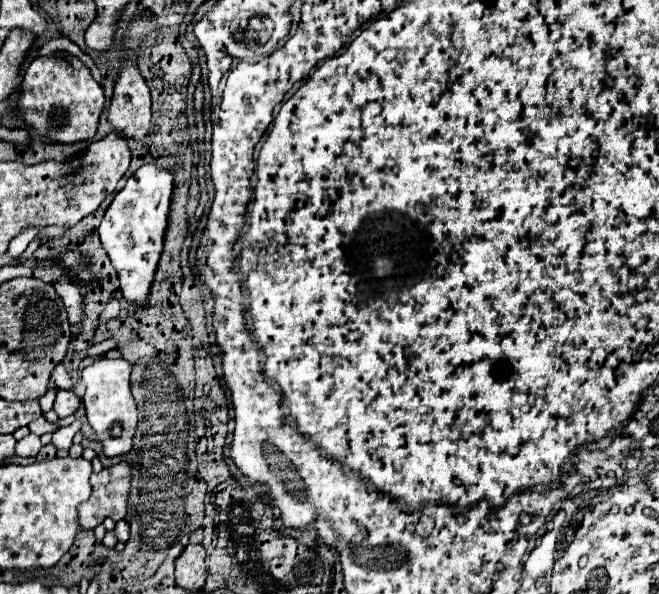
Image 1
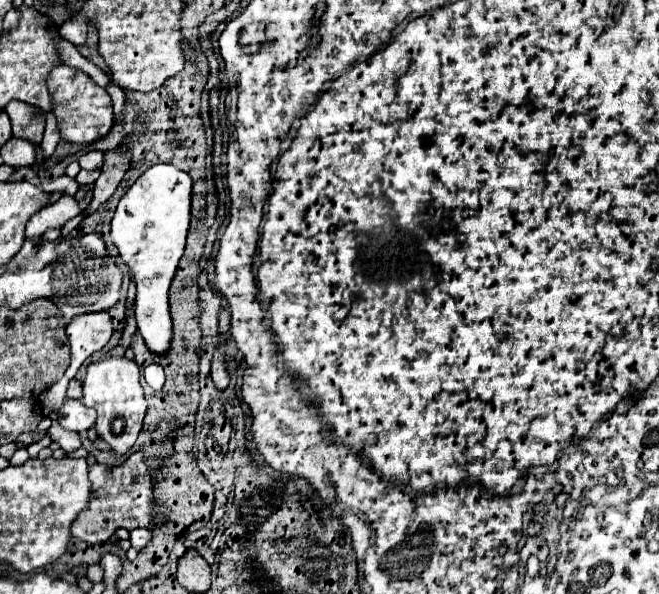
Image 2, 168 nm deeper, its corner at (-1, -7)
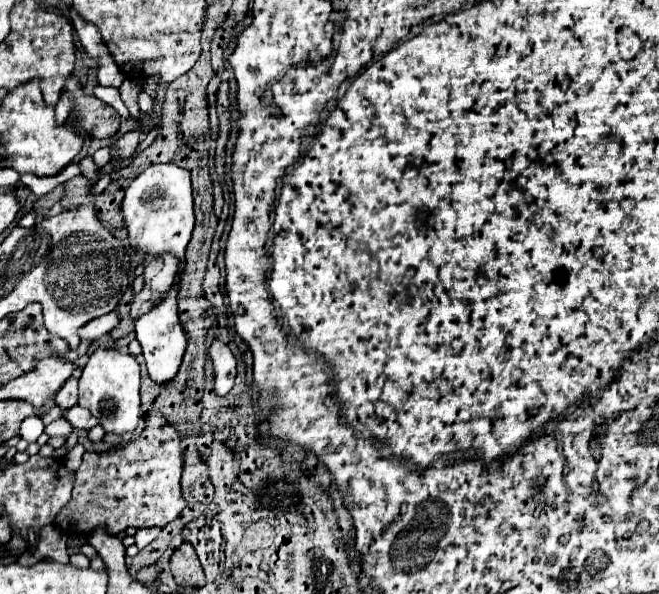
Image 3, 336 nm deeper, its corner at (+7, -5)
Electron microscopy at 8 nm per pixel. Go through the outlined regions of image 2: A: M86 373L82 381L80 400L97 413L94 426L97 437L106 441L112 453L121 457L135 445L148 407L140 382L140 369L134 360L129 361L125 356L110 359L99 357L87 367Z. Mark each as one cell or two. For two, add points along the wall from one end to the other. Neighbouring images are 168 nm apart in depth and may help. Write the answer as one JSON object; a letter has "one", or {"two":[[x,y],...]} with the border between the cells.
{"A":"one"}

